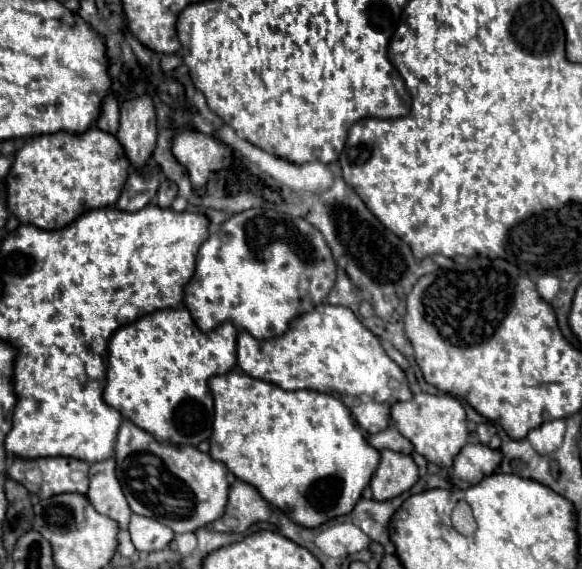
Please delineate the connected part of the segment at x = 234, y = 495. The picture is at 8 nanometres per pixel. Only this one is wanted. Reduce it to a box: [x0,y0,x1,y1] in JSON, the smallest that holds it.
[213,481,273,533]

